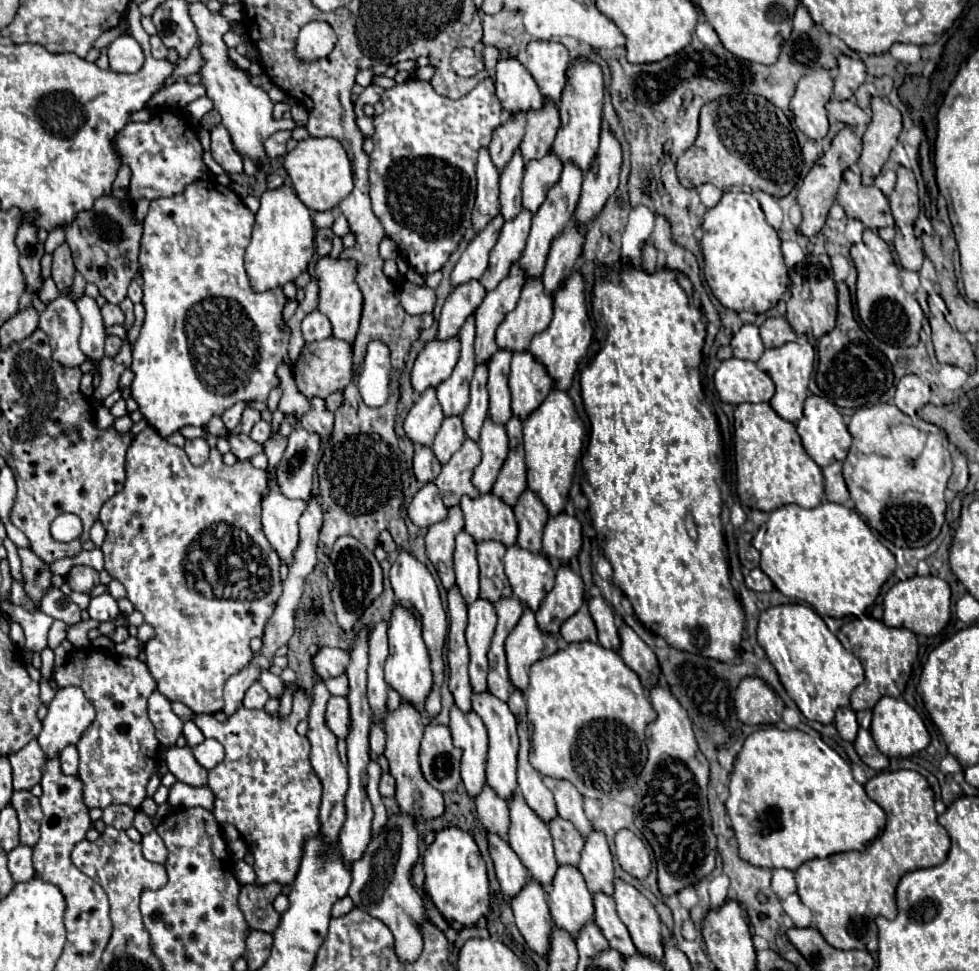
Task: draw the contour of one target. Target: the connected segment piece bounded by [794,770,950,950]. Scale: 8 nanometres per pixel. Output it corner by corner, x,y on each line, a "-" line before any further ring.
886,770
870,778
864,788
868,798
874,800
888,816
884,832
864,852
840,852
828,858
814,858
804,862
794,872
798,896
812,912
812,928
816,928
824,936
824,940
838,950
866,950
866,944
878,934
874,918
884,916
892,920
898,914
896,886
900,878
906,872
942,864
950,850
950,838
936,820
938,814
934,810
934,792
924,776
920,776
914,770
896,770
896,772

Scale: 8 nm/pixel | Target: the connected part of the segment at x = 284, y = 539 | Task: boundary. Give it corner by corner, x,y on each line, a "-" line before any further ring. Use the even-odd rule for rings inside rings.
272,480
268,498
262,500
262,526
270,546
280,556
282,564
290,566
298,546
298,518
304,512
304,502
292,502
276,490

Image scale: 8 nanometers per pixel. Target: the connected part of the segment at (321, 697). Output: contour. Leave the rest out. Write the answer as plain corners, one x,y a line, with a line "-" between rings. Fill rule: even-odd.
318,682
314,686
314,694
312,694
312,708
310,708
310,716
308,716
308,740
312,744
312,754
310,754
310,762
314,766
314,772
318,774
318,778
322,780
322,804
320,804
320,838
326,846
334,846
338,842
338,834
344,826
344,818
346,818
346,808
344,808
344,796
348,790
348,772
346,766
340,762
338,752
336,752
336,736
326,728
324,724
324,710
326,710
326,702
330,698
330,692
326,690
324,682

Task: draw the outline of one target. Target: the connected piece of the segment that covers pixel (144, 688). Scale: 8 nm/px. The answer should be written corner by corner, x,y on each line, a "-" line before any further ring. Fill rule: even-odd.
90,646
90,648
80,648
80,650
74,650
74,656
70,656
70,660
72,660
72,662
68,662
68,664
64,664
64,666
58,666
58,668
54,668
54,678
56,678
56,682
58,682
58,686
60,686
60,688
66,688
66,686
78,686
78,688
82,688
82,690
84,690
84,694
86,694
86,698
88,698
88,700
90,700
90,702
92,702
92,706
94,706
94,708
96,708
96,720
94,720
94,722
92,722
92,726
90,726
90,728
88,728
88,730
86,730
86,734
84,734
84,738
80,738
80,742
78,742
78,746
76,746
76,748
78,748
78,752
80,752
80,770
78,770
78,778
80,778
80,780
82,780
82,796
84,796
84,804
86,804
86,806
88,806
88,808
106,808
106,806
110,806
110,804
126,804
126,806
130,806
130,808
134,808
134,810
138,810
138,808
140,808
140,804
142,804
142,800
144,800
144,798
146,798
146,786
148,786
148,780
150,780
150,778
152,778
152,776
154,776
154,772
156,772
156,758
158,758
158,748
160,748
160,744
158,744
158,740
156,740
156,736
154,736
154,726
152,726
152,722
150,722
150,718
148,718
148,696
150,696
150,694
152,694
152,692
154,692
154,690
156,690
156,680
154,680
154,678
152,678
152,674
150,674
150,672
148,672
148,666
146,666
146,664
144,664
144,662
142,662
142,660
140,660
140,658
126,658
126,656
118,656
118,654
108,654
108,652
98,652
98,650
96,650
96,648
92,648
92,646
-
72,658
82,658
82,660
84,660
84,668
82,668
82,670
80,670
80,668
78,668
78,666
76,666
76,662
74,662
74,660
72,660

